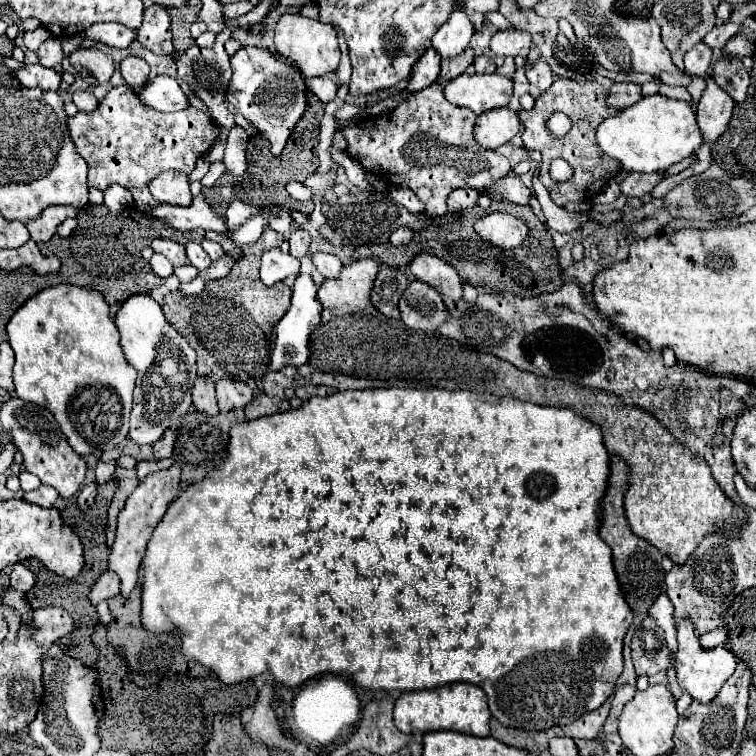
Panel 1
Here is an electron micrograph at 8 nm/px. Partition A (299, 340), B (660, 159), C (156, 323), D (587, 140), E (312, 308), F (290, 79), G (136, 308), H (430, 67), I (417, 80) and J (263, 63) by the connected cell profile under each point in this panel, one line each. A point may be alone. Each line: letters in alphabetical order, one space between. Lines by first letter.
A E
B
C G
D
F J
H I

